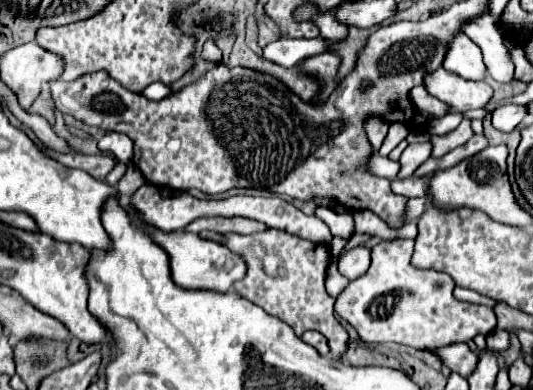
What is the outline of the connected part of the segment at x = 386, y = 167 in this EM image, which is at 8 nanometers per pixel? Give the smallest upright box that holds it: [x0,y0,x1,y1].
[365,154,399,180]

